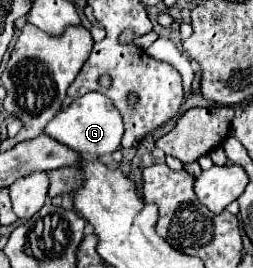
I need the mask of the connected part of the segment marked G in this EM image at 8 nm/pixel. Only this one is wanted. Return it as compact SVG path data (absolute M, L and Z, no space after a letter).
M91 91L91 93L75 99L69 107L61 109L57 113L57 117L51 123L47 123L45 133L49 137L53 137L55 141L67 145L69 149L79 151L81 155L103 157L103 155L109 155L119 149L121 135L123 135L123 123L121 123L121 115L113 107L113 103L105 95Z

